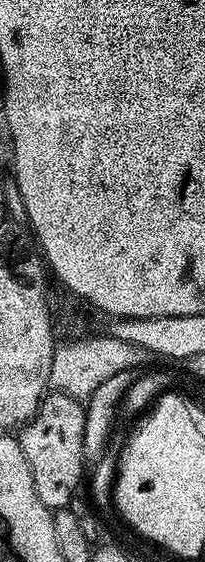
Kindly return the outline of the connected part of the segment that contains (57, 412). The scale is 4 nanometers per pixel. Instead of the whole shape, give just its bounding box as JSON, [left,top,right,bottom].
[17,393,86,509]

